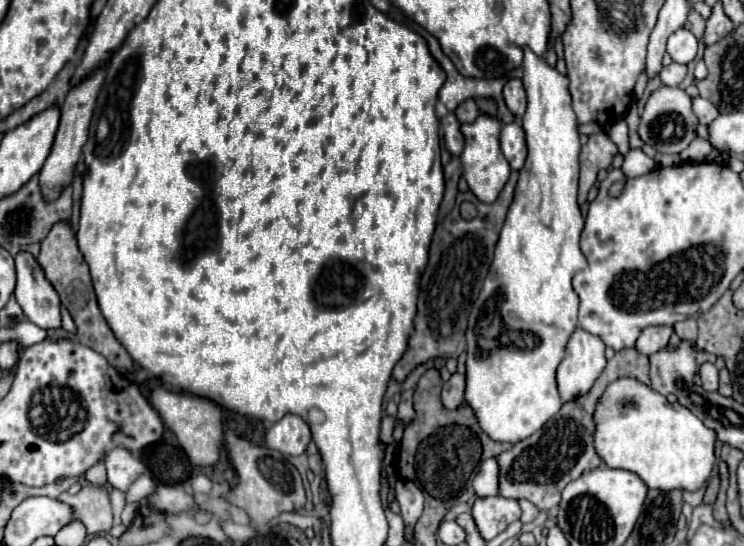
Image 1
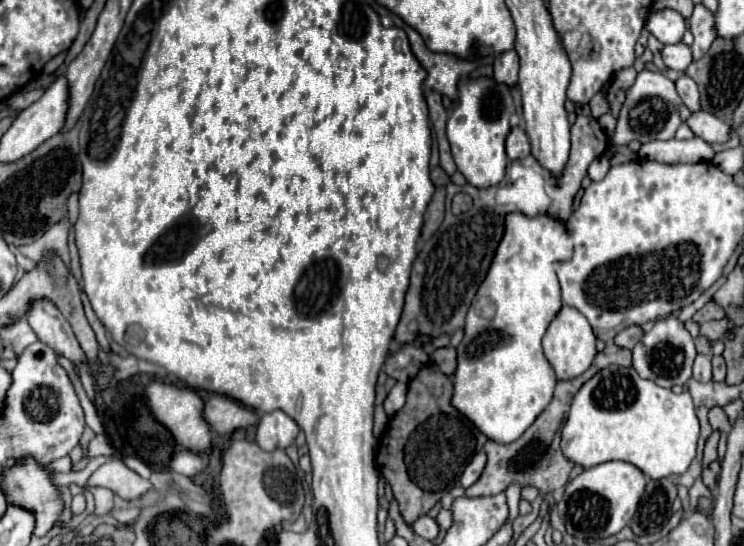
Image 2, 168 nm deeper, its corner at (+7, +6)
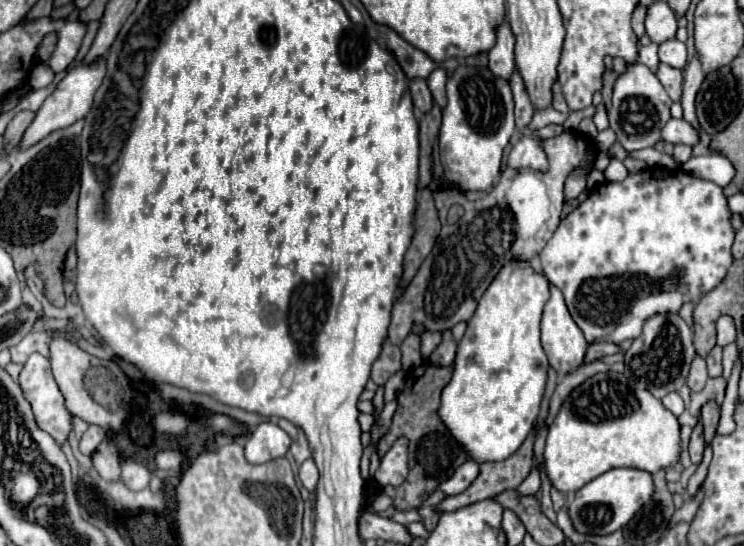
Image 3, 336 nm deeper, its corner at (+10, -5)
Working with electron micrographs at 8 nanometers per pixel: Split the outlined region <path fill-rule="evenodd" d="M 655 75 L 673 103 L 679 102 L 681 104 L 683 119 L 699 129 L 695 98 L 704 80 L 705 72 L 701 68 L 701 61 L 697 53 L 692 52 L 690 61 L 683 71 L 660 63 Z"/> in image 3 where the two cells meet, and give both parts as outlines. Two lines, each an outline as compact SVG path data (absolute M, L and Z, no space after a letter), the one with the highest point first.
M692 52L690 61L683 70L683 93L679 104L683 109L683 119L697 129L699 129L699 125L695 111L695 98L704 77L705 72L701 68L700 58L697 53Z
M660 63L655 75L673 103L680 103L683 93L683 71Z

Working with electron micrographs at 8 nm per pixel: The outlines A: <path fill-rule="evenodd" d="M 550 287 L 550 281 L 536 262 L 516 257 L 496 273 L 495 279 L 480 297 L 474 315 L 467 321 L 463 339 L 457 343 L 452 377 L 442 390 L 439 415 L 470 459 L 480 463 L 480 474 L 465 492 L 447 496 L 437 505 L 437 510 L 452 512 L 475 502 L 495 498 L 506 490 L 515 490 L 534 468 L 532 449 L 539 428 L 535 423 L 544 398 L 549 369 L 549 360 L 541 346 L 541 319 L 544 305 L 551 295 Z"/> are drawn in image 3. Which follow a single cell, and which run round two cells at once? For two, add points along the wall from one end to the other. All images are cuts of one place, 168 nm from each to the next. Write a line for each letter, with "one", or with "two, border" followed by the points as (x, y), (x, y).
A: two, border (535, 424), (519, 447), (508, 457), (496, 461), (482, 461), (480, 463)

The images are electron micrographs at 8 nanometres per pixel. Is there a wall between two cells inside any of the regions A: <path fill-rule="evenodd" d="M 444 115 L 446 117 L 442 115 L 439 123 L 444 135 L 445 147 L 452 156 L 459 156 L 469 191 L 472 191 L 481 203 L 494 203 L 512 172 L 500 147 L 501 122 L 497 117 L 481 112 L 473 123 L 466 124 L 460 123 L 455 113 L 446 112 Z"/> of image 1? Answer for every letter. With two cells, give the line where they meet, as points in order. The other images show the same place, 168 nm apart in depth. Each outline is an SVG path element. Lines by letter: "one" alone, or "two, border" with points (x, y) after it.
A: two, border (463, 124), (461, 132), (464, 135), (464, 146), (458, 155)

